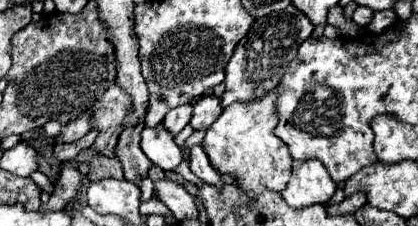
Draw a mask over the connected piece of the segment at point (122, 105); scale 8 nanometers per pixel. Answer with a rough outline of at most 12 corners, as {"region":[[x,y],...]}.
{"region":[[117,83],[93,105],[93,149],[113,157],[131,97]]}

